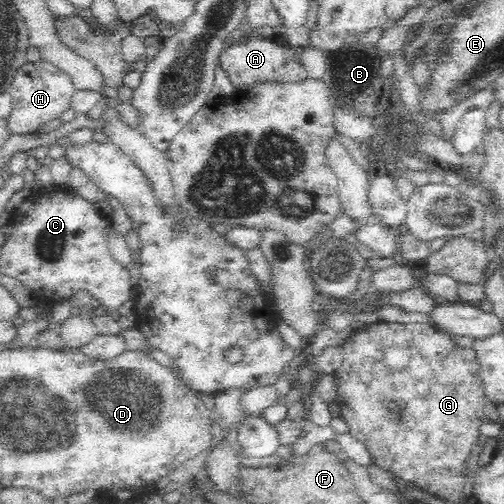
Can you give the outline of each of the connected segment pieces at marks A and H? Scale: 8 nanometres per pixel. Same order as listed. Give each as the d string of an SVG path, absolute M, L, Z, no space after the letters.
M260 35L243 37L236 43L224 48L219 55L219 64L225 70L227 78L233 86L242 86L243 93L249 93L254 88L253 82L261 83L267 81L302 81L307 78L306 69L297 63L294 58L293 49L289 44L278 45L271 38L262 38Z
M41 60L39 63L24 63L16 71L10 89L7 91L11 96L13 107L7 118L7 125L14 135L37 134L43 126L52 120L58 120L62 112L70 110L71 96L76 92L71 78L60 72L53 64Z

